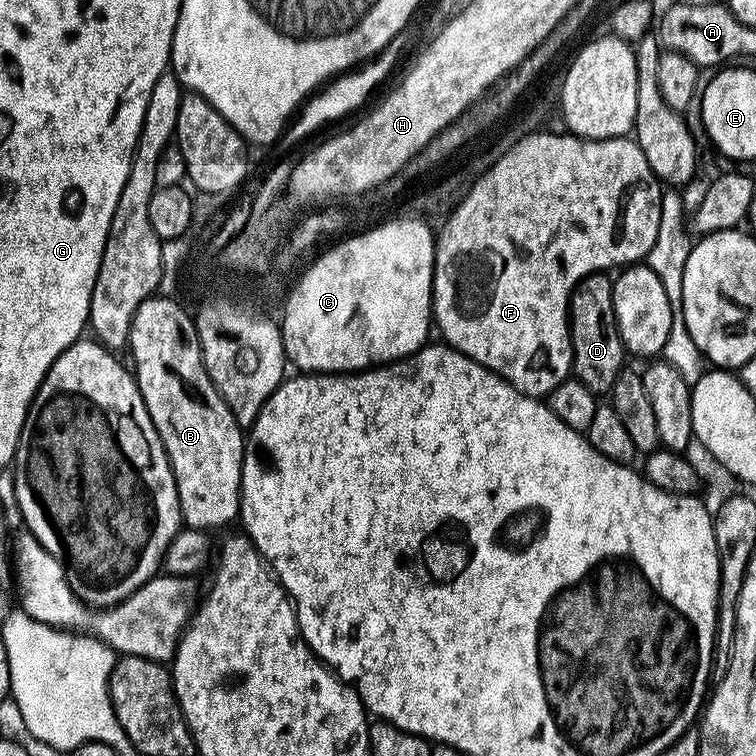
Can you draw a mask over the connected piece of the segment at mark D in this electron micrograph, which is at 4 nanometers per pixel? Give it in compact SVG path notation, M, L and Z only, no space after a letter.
M607 271L591 272L583 276L572 291L568 305L568 319L572 333L572 372L591 392L611 393L618 374L626 367L626 349L618 334L618 322L614 314L613 277Z

